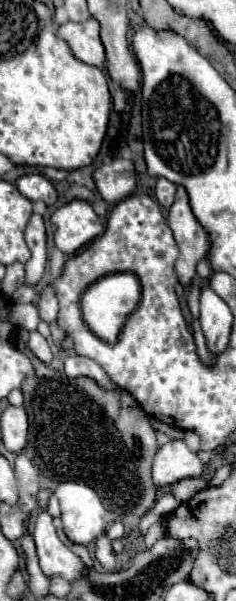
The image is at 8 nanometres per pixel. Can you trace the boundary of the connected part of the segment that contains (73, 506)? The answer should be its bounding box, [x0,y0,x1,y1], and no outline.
[56,481,110,543]

